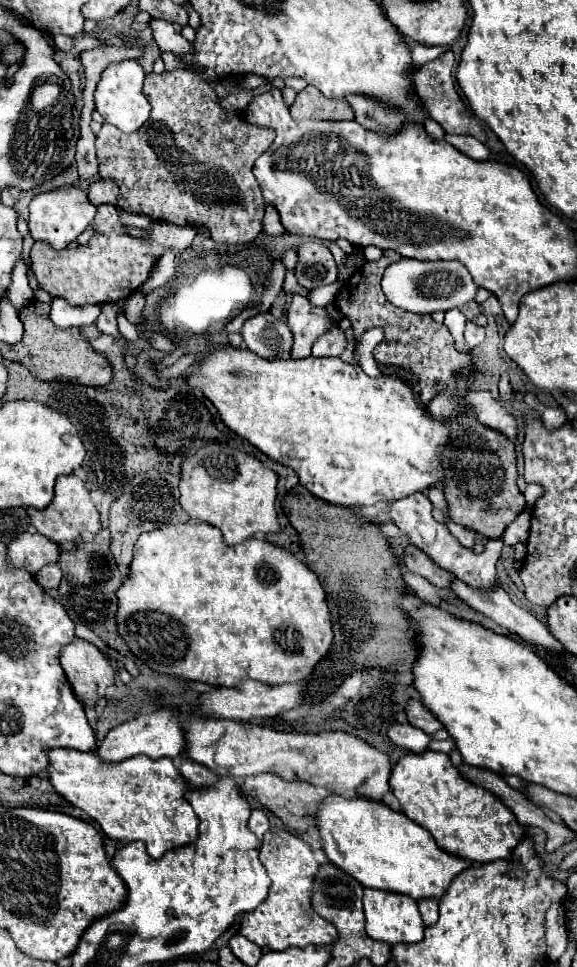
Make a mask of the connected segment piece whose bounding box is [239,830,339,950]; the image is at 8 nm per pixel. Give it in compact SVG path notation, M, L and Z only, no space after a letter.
M269 830L263 838L259 858L267 870L267 876L271 878L269 896L255 910L243 914L239 932L257 946L267 946L271 950L287 950L291 946L305 948L307 944L331 946L339 936L337 928L315 914L311 906L313 882L321 868L311 846L287 830Z

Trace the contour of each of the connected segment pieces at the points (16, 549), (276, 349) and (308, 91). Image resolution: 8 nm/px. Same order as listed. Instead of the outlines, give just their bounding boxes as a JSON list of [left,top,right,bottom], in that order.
[[9,532,59,574],[241,312,293,358],[289,86,353,120]]

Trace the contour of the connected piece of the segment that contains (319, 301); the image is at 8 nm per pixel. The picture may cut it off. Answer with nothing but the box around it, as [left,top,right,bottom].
[309,282,337,306]

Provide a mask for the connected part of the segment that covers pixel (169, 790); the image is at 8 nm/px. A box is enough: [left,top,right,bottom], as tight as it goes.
[49,748,199,858]

